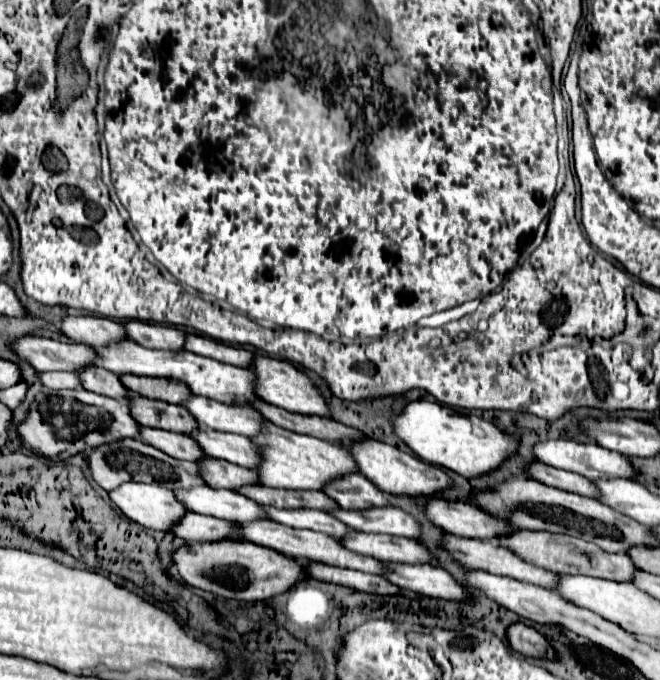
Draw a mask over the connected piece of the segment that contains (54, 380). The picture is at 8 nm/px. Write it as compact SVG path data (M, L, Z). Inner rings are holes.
M38 372L36 374L38 380L42 382L42 386L52 388L52 390L60 390L60 388L78 388L78 378L74 378L74 374L70 372Z

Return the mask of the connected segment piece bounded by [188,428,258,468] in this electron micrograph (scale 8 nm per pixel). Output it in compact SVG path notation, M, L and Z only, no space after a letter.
M200 428L190 432L188 436L204 450L204 454L212 458L222 458L246 468L258 464L258 450L244 436L216 430L200 430Z

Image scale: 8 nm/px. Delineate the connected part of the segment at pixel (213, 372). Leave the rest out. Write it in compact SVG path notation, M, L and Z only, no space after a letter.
M120 340L108 346L92 346L94 360L92 364L98 368L106 368L114 374L136 374L136 376L152 376L152 378L174 378L184 382L192 394L200 394L218 402L250 402L254 396L252 390L252 372L246 368L236 368L230 364L222 364L218 360L198 356L186 350L150 350L132 340Z

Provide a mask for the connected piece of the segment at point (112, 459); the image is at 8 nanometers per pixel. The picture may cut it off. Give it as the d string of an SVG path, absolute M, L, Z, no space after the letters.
M124 438L124 440L100 444L98 448L92 448L90 452L86 452L86 456L88 456L88 468L92 474L92 480L104 490L116 488L120 482L126 482L126 480L138 480L138 482L150 482L150 484L154 482L166 488L174 488L174 484L204 484L204 480L198 476L198 466L194 462L176 460L144 444L138 438Z

